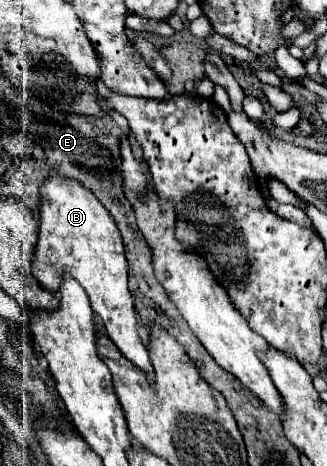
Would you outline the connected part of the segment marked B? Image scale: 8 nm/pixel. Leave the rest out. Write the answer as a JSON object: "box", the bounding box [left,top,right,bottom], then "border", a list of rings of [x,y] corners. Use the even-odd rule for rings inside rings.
{"box":[31,172,153,376],"border":[[[49,172],[39,194],[41,208],[39,234],[31,264],[33,276],[43,288],[57,292],[61,276],[71,274],[85,288],[93,312],[99,316],[99,322],[119,352],[145,374],[153,376],[149,352],[135,330],[135,308],[127,288],[127,260],[115,220],[89,190],[77,184],[77,180],[65,180],[57,176],[57,172]]]}

